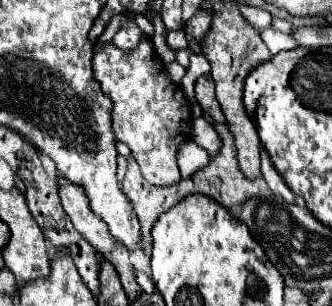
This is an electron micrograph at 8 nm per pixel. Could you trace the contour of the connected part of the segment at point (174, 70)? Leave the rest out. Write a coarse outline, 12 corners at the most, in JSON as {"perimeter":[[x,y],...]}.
{"perimeter":[[179,63],[165,64],[167,76],[179,85],[186,69]]}

